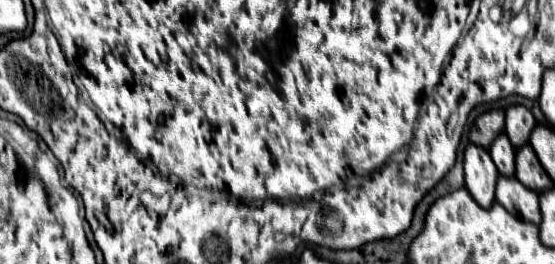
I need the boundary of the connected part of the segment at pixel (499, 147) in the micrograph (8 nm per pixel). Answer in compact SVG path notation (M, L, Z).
M501 133L499 139L495 139L489 153L501 175L507 175L507 177L515 175L515 147L511 145L505 133Z

